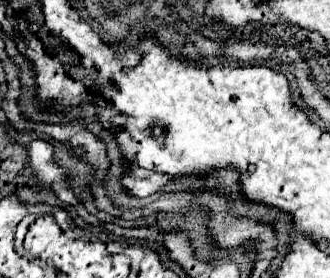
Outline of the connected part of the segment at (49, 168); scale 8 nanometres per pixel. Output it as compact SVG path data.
M34 139L28 145L28 155L30 155L30 165L34 173L40 177L40 181L46 183L46 187L52 187L64 203L77 205L77 215L82 217L87 224L95 225L95 217L87 212L78 200L76 191L70 187L70 181L66 179L68 175L66 169L56 161L54 147L44 139Z

